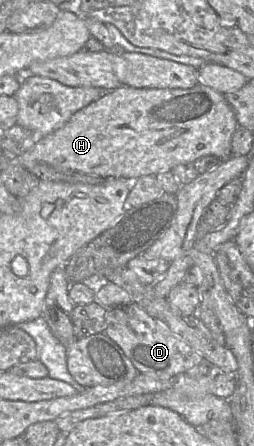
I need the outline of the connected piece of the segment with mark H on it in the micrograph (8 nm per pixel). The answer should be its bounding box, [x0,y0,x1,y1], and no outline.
[18,84,238,181]

